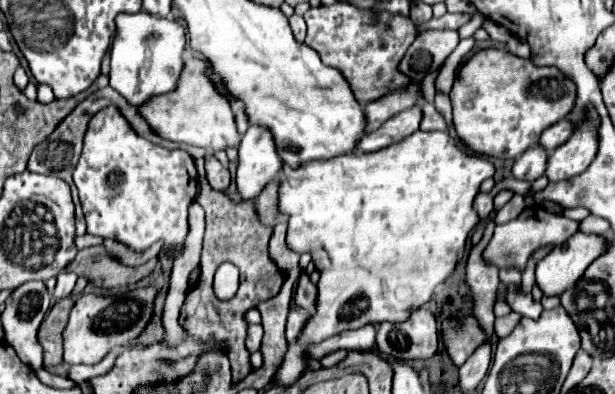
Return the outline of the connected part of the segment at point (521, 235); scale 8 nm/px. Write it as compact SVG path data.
M529 206L525 208L515 220L507 222L507 224L501 224L501 226L495 226L495 232L493 232L493 238L489 242L489 246L485 248L483 252L483 258L489 262L489 264L495 264L499 268L505 268L505 266L513 266L517 270L523 270L527 266L527 260L529 256L539 248L539 246L545 246L545 244L563 244L563 240L567 240L569 236L573 236L577 232L579 224L569 220L569 218L563 218L563 216L555 216L551 212L547 212L545 208L541 206Z

